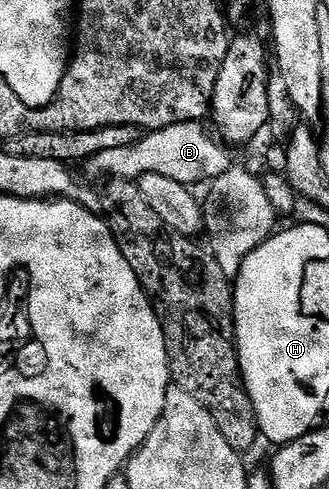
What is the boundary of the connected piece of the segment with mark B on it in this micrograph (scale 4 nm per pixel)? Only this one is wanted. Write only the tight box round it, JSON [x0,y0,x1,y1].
[83,122,234,187]

